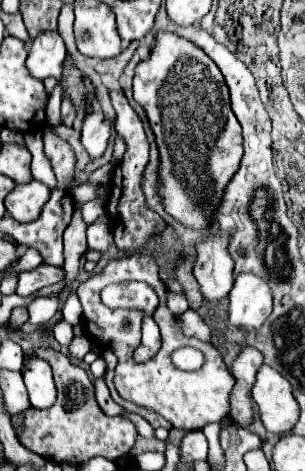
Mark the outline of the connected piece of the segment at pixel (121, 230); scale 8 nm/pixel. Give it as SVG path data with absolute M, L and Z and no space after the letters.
M112 88L110 90L110 98L112 98L112 106L116 110L116 132L124 138L128 150L122 158L120 164L116 164L114 174L112 174L112 182L110 182L110 196L108 196L108 216L110 220L114 220L114 242L120 250L124 252L134 252L138 248L142 248L150 236L158 234L164 230L164 220L146 208L144 202L144 192L142 192L142 172L148 164L148 142L146 142L146 134L144 134L144 126L138 118L138 114L132 110L132 106L128 104L124 92L120 88Z

